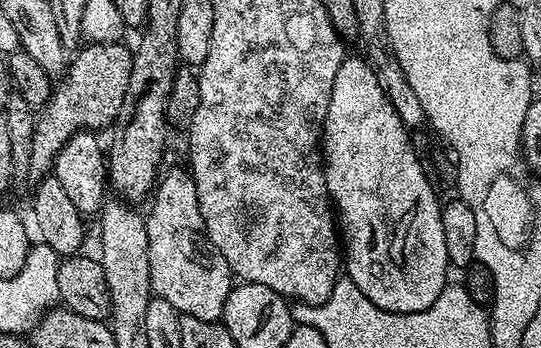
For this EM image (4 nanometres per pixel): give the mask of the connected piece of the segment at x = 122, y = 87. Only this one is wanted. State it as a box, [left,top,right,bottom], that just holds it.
[28,42,133,178]

